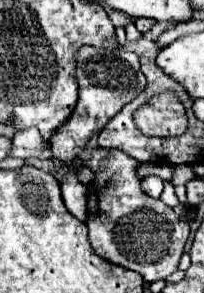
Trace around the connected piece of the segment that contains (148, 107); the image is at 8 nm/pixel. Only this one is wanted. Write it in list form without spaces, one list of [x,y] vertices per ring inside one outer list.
[[[164,91],[154,95],[150,101],[140,105],[133,114],[138,129],[144,135],[166,137],[166,135],[182,135],[188,127],[186,109],[178,95],[172,91]]]

